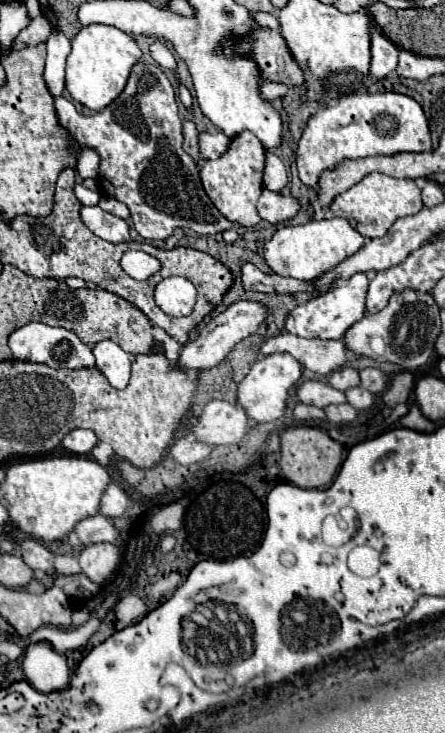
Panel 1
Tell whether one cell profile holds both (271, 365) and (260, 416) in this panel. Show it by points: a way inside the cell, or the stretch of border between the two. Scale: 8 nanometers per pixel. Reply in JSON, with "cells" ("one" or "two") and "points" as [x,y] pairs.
{"cells":"one","points":[[274,391]]}

